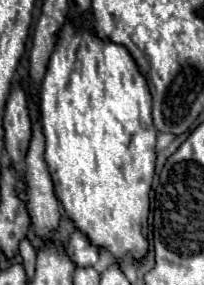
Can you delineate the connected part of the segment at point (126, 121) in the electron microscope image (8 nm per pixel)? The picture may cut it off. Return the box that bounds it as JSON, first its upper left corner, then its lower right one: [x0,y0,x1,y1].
[41,20,157,266]

